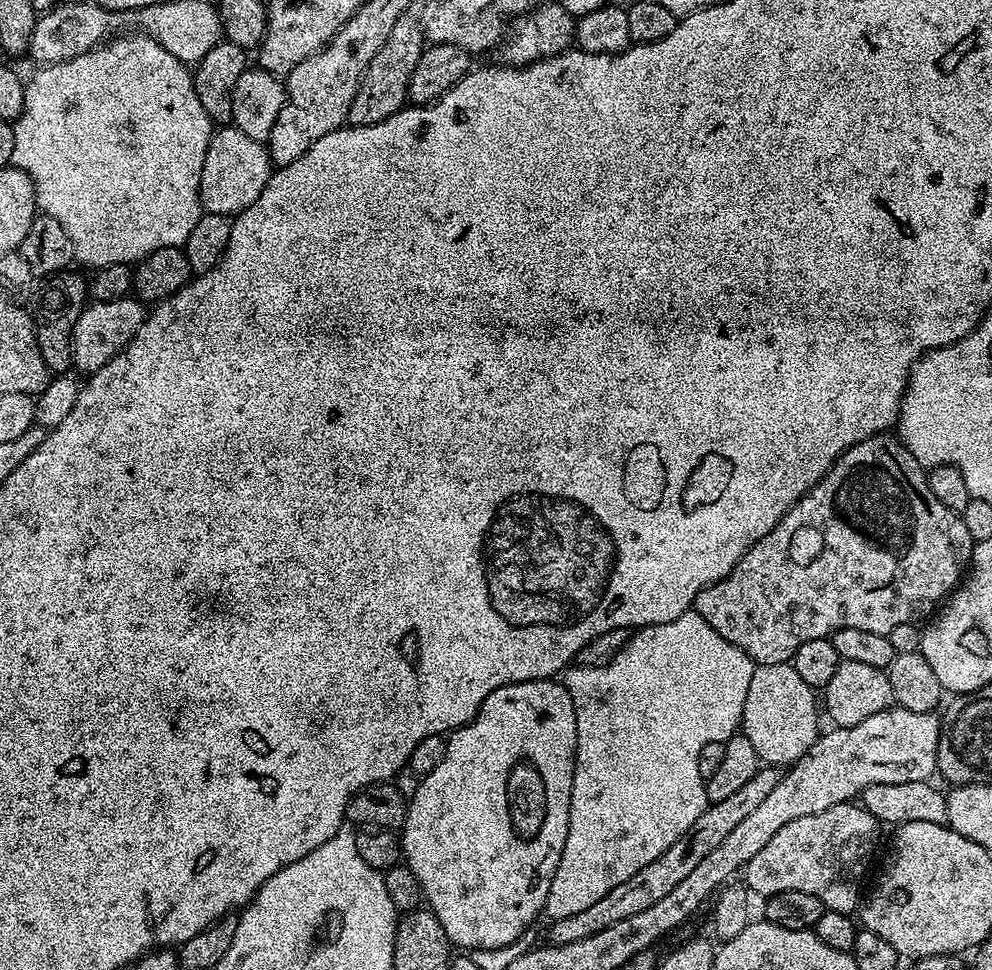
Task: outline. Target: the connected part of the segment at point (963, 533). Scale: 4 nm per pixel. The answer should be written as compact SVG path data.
M895 435L871 436L850 446L850 450L840 455L821 480L809 492L804 493L804 497L777 522L774 530L749 546L744 557L726 578L722 578L717 584L707 584L696 596L694 611L706 618L706 622L710 622L710 626L714 626L714 630L718 630L722 638L741 648L756 665L787 664L798 646L802 646L802 642L831 637L832 633L843 628L870 630L873 634L887 636L902 623L915 624L931 617L941 601L961 583L969 567L973 547L974 542L970 538L970 530L966 530L963 515L951 512L946 506L942 506L942 502L938 502L934 490L930 490L928 485L928 472L920 465L918 458L914 458L914 454L910 454L910 450L906 450L906 446Z

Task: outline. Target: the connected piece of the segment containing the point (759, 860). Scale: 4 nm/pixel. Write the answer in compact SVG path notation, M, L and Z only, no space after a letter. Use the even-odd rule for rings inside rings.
M856 802L830 806L830 810L822 810L822 814L794 818L794 822L786 822L786 826L750 858L746 869L747 887L760 898L786 890L802 890L802 894L814 894L827 911L855 913L862 903L860 887L872 864L880 828L881 821Z

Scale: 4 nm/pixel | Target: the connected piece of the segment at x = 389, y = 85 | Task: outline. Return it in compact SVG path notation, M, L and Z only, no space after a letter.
M415 7L407 8L394 22L394 30L390 30L390 38L386 38L382 50L370 58L370 66L360 79L358 90L354 94L354 102L350 102L347 123L355 126L357 124L377 124L388 120L405 107L408 100L408 86L410 74L414 72L414 66L418 66L418 58L426 47L424 25L421 17L416 17Z

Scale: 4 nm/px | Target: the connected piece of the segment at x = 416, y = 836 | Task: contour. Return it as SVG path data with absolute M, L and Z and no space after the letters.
M559 679L507 684L491 692L486 702L482 702L476 717L470 723L455 729L447 740L448 745L445 746L440 761L428 773L425 771L421 775L418 790L408 800L408 813L402 829L402 860L418 878L423 899L438 918L449 945L456 947L457 944L460 947L457 949L460 950L506 947L507 944L517 943L523 937L520 935L527 930L528 924L542 916L546 898L550 894L554 870L558 870L558 862L566 846L566 834L570 830L570 790L574 782L578 746L576 707Z

